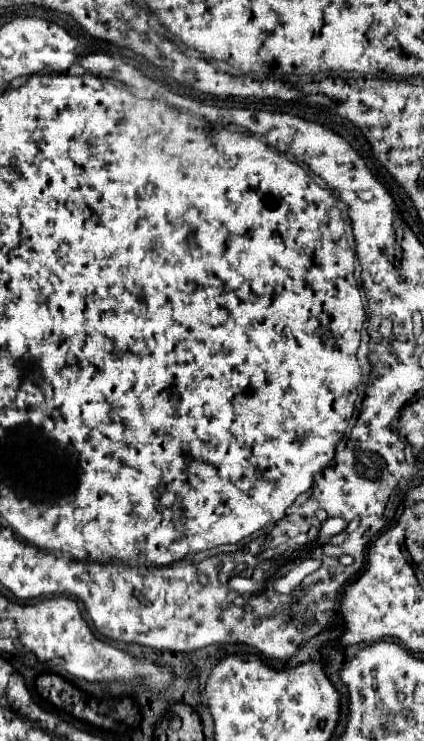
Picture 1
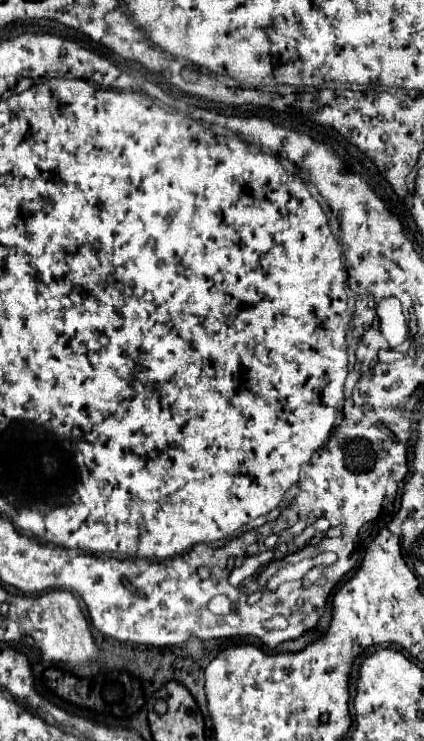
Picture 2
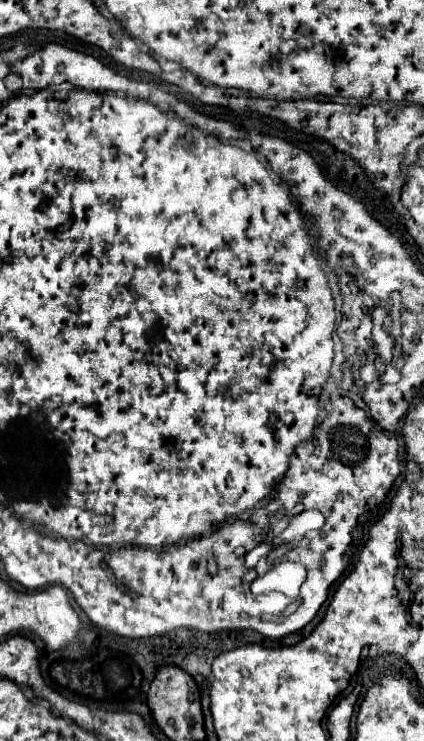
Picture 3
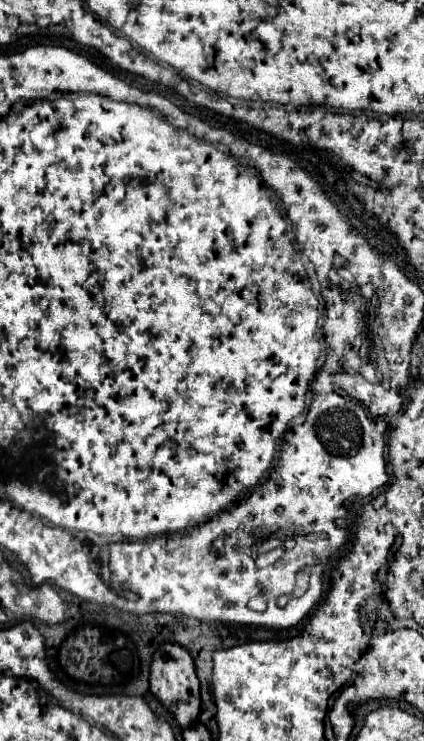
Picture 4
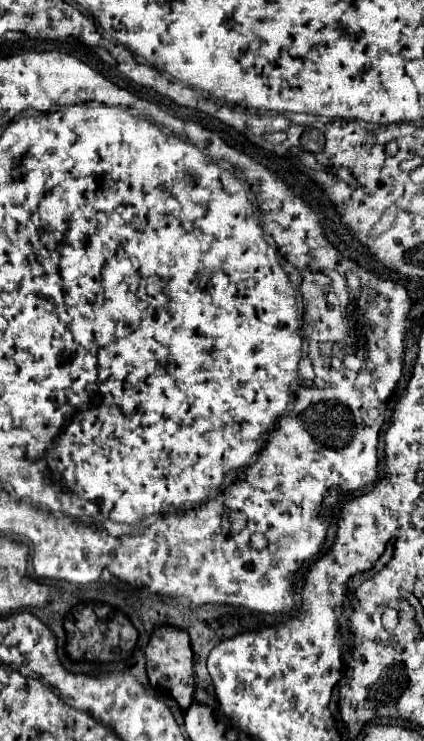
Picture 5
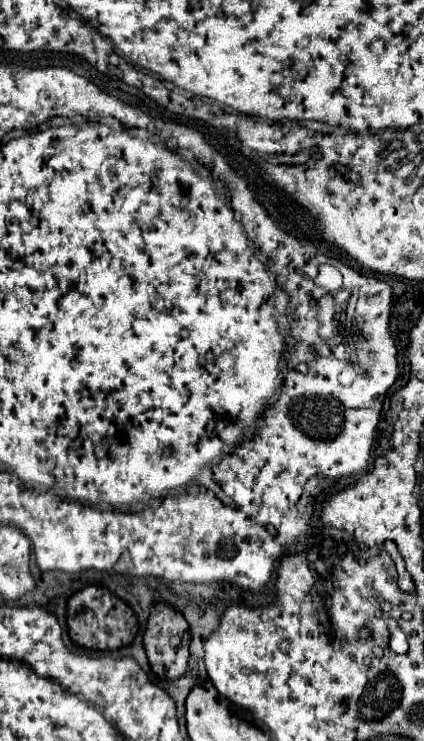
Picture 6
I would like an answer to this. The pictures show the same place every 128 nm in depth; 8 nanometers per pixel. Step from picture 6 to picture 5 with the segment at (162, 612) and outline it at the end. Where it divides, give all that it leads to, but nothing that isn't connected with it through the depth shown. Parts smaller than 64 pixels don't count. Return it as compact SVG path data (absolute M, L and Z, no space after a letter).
M160 626L152 632L150 644L146 648L148 660L148 680L152 688L166 688L182 710L188 710L194 702L194 654L190 648L190 638L184 630L172 626Z

